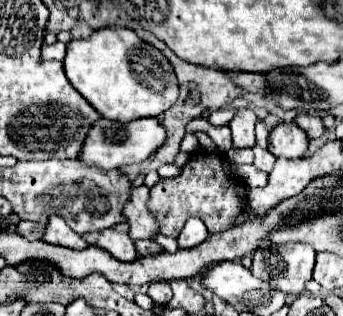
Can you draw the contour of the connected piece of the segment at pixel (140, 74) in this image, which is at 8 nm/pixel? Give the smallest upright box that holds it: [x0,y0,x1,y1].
[63,27,179,123]

